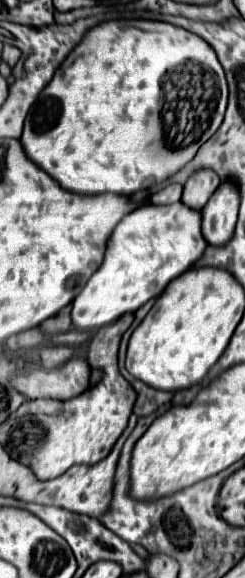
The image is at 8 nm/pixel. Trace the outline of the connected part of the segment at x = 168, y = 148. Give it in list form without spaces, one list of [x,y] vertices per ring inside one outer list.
[[[107,21],[101,23],[97,27],[93,27],[83,43],[79,43],[71,55],[63,61],[63,67],[57,71],[57,75],[51,79],[51,83],[41,91],[37,103],[31,107],[27,119],[25,119],[25,129],[21,135],[21,145],[27,153],[27,157],[41,167],[47,175],[51,175],[63,189],[71,191],[71,193],[79,193],[79,195],[101,195],[101,193],[115,193],[115,195],[133,195],[137,191],[149,191],[151,187],[155,187],[157,183],[167,181],[171,175],[175,175],[177,171],[181,171],[181,167],[185,167],[195,153],[199,151],[199,147],[221,127],[223,115],[225,115],[225,107],[227,107],[227,81],[225,81],[225,73],[221,63],[217,61],[215,51],[211,49],[211,45],[207,41],[201,41],[195,33],[189,33],[181,27],[163,23],[163,21]]]

